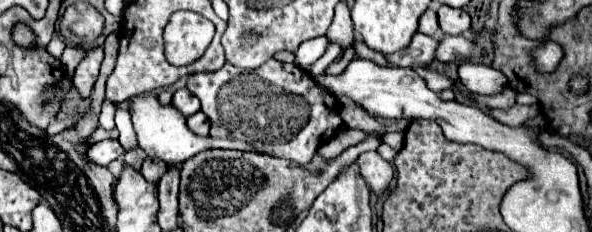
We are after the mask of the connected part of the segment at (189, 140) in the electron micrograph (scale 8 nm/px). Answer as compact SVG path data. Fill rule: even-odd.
M138 94L130 98L130 112L132 112L132 124L138 136L138 146L148 156L158 156L166 164L182 164L184 160L192 158L198 152L210 150L210 148L232 148L232 150L244 150L244 152L256 152L248 142L244 140L232 140L232 138L212 138L212 136L196 136L188 124L186 116L178 112L172 104L160 104L156 94Z

